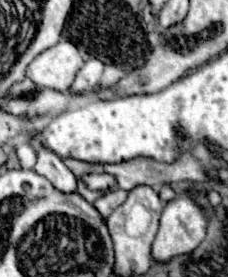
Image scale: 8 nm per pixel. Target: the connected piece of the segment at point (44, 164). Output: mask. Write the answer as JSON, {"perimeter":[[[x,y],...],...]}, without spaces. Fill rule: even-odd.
{"perimeter":[[[36,151],[36,157],[38,157],[38,161],[34,165],[36,173],[50,179],[50,183],[64,193],[76,191],[76,177],[62,163],[62,159],[58,159],[58,155],[54,155],[54,151]]]}

